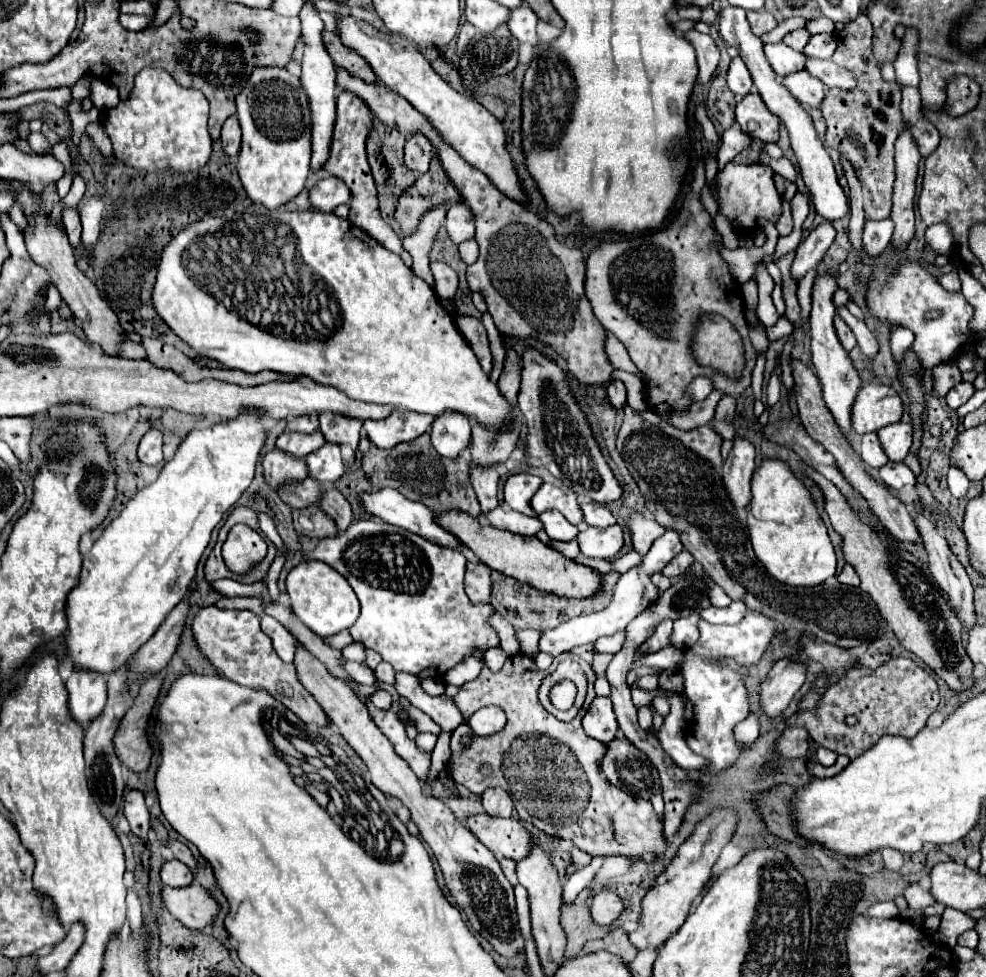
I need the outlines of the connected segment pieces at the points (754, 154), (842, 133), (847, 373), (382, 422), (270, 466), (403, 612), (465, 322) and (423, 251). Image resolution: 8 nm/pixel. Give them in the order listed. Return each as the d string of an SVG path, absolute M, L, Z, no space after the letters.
M755 139L754 147L750 148L750 151L742 151L742 153L740 153L732 163L744 163L744 165L752 165L752 163L756 163L758 157L760 157L759 152L763 144L763 141Z
M866 13L850 21L842 33L836 35L836 51L832 61L854 71L858 87L852 91L830 89L824 97L824 121L828 125L826 145L838 153L846 153L854 165L858 179L864 189L864 211L868 219L890 217L892 207L892 185L894 185L894 141L902 131L900 97L902 89L896 81L884 81L878 63L872 55L872 23Z
M828 273L816 277L814 287L812 287L812 313L810 313L810 331L812 331L812 363L814 363L814 371L820 379L822 391L824 391L824 401L826 407L830 409L830 413L834 415L834 421L838 423L842 435L846 435L846 439L850 441L852 447L858 447L858 435L852 429L852 405L854 399L858 395L858 391L862 389L862 379L858 375L858 369L854 365L854 361L850 359L850 353L842 347L842 343L838 343L838 335L834 329L834 315L836 315L836 307L832 303L832 293L838 289L834 277Z
M394 409L394 415L388 415L386 419L378 419L378 421L364 421L364 431L368 435L368 439L382 447L382 449L392 449L396 443L402 441L412 441L418 435L422 435L424 431L428 431L428 427L432 425L436 417L434 415L422 415L422 413L414 413L414 411L406 411L406 409Z
M278 447L268 451L262 467L264 467L264 477L268 479L268 483L274 489L278 489L282 483L302 481L304 477L308 477L306 461L294 459L290 455L286 455L286 451L278 451Z
M358 519L340 537L326 537L318 541L314 551L302 551L302 557L304 561L324 561L350 583L362 605L358 621L350 627L350 635L354 641L376 651L394 671L406 671L420 679L442 677L448 669L470 657L474 649L486 651L488 647L500 645L494 629L486 625L494 607L482 603L472 605L464 593L466 557L456 549L426 541L420 535L378 519Z
M454 315L454 321L456 321L458 331L464 335L468 345L476 353L482 369L486 373L490 373L492 355L490 355L490 343L488 343L488 335L486 335L486 329L484 329L482 321L476 319L476 317L470 317L470 315Z
M432 207L426 217L422 217L422 223L418 225L418 231L414 231L414 235L406 235L402 239L404 249L412 255L414 263L412 263L412 271L418 277L426 281L432 288L435 282L430 270L429 253L432 249L432 241L440 229L440 225L444 223L446 217L446 209L448 207Z

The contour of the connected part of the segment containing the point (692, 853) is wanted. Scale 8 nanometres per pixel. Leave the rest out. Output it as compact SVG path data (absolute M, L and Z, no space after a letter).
M714 809L704 821L700 821L692 833L692 837L682 843L678 855L674 861L668 865L668 869L656 879L654 887L646 893L642 899L642 915L640 915L640 927L630 933L630 943L638 949L644 951L650 945L652 947L662 947L666 939L670 939L680 925L684 923L692 901L702 893L702 887L710 879L710 869L716 863L722 847L730 841L732 833L736 829L736 817L728 809Z

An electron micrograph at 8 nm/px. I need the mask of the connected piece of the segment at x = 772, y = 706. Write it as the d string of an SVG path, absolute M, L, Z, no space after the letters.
M786 659L778 661L762 683L762 691L760 691L762 713L768 719L782 715L788 709L792 697L804 685L804 679L806 679L804 665Z

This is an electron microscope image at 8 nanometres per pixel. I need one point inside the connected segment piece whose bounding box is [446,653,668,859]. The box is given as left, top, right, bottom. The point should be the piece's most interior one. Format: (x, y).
(551, 769)

